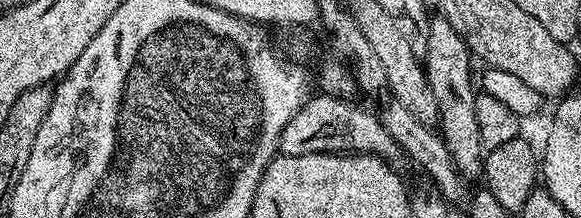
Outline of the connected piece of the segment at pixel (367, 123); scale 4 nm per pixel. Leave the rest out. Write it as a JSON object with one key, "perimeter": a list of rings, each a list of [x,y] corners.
{"perimeter":[[[330,94],[312,95],[302,110],[291,119],[279,135],[279,152],[284,156],[300,156],[301,154],[317,154],[333,152],[336,154],[362,154],[364,156],[382,156],[384,160],[394,161],[400,150],[389,134],[385,134],[385,126],[381,126],[378,115],[374,111],[366,112],[357,108],[348,99]]]}

